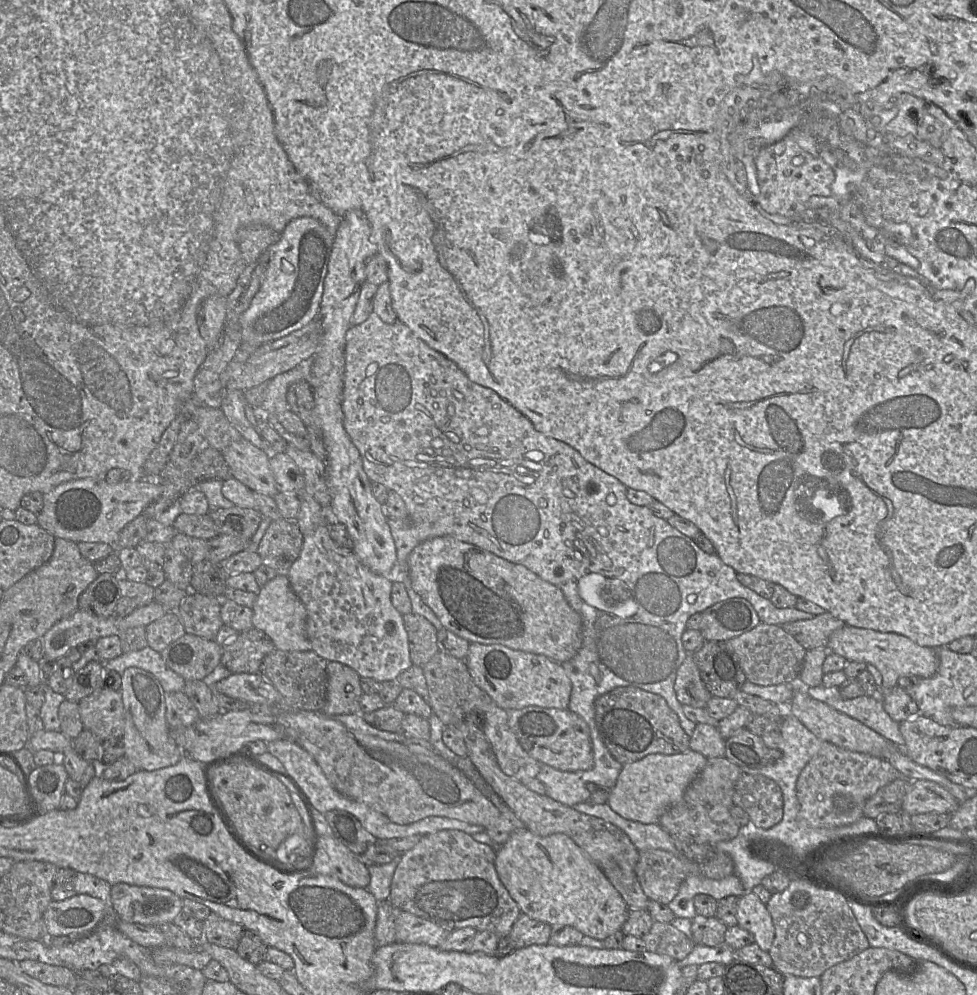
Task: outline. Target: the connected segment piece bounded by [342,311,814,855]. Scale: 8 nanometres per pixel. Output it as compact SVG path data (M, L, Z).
M372 311L370 316L358 325L352 325L346 333L345 346L345 371L342 394L343 423L346 432L357 447L363 462L363 469L371 482L383 484L389 490L398 493L405 502L408 516L404 519L387 517L387 522L396 546L397 563L394 579L404 583L411 600L413 613L421 615L429 620L436 630L443 628L443 625L435 613L423 602L421 597L413 590L409 576L408 558L413 549L426 540L441 536L452 536L457 540L476 545L507 561L524 565L541 579L553 584L560 589L569 605L581 616L582 619L582 643L577 654L569 661L560 663L572 683L572 691L568 709L580 716L589 726L594 765L586 771L567 772L560 771L548 765L542 765L536 776L545 786L548 797L566 806L573 807L579 812L601 818L621 829L631 840L638 851L660 849L674 855L680 855L671 841L670 835L666 833L659 824L643 824L625 819L614 812L606 804L585 803L589 800L591 792L586 788L587 783L594 783L598 787L612 789L618 780L623 765L619 763L608 751L597 730L595 720L595 700L617 688L633 686L644 691L660 695L665 699L668 706L676 713L679 723L684 732L690 737L695 729L695 723L690 721L682 710L682 704L676 698L674 682L677 670L689 654L683 647L681 637L686 630L686 623L689 617L695 613L703 612L710 606L731 598L743 598L755 609L762 623L772 625L783 625L797 620L810 620L814 615L798 610L797 608L776 608L769 599L755 593L753 590L742 585L736 577L737 572L726 565L717 554L703 552L689 537L672 527L667 520L656 517L647 506L638 506L631 503L627 496L627 487L616 477L604 472L585 460L581 454L565 442L548 437L537 431L531 421L512 405L503 400L492 389L481 386L471 381L467 375L451 360L442 353L429 347L423 340L418 338L411 329L404 323L397 320L393 324L383 322L380 317Z

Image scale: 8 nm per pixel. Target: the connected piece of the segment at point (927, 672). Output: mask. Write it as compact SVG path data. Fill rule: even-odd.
M844 625L830 635L826 648L829 652L844 657L847 661L874 665L883 677L882 685L878 690L881 699L885 693L897 685L899 678L906 676L930 678L939 666L937 649L919 645L909 637L893 631Z

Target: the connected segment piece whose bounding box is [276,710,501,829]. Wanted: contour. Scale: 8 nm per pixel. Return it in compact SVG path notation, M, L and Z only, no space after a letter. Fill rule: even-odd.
M322 711L281 712L277 722L285 729L287 739L304 748L321 767L330 784L344 796L361 802L386 815L392 822L407 825L429 816L457 819L484 829L496 824L500 810L454 764L433 748L403 744L348 728Z

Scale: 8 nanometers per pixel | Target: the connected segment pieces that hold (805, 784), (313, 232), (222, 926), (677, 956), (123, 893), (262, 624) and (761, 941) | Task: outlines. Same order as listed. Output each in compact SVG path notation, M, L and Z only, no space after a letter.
M822 742L820 750L803 768L796 782L800 817L813 828L853 824L864 816L865 802L878 789L901 777L900 772L886 759Z
M299 217L287 224L279 239L267 249L267 265L260 288L240 318L241 343L262 345L282 338L318 318L334 240L328 229L314 218Z
M212 911L204 920L203 939L218 946L236 949L243 932L244 928L241 925L226 920Z
M654 921L650 931L641 938L646 951L667 955L676 961L683 960L695 943L671 923Z
M127 883L111 886L111 902L119 921L142 925L171 923L183 909L183 898L170 890Z
M277 575L261 587L253 605L252 625L267 634L277 650L309 651L312 649L306 635L306 609L293 591L288 576Z
M752 891L738 898L737 922L754 936L762 950L770 950L775 936L774 924L766 905Z

